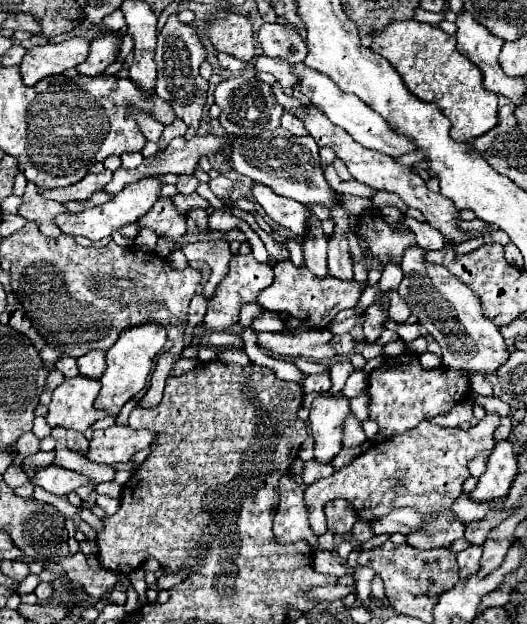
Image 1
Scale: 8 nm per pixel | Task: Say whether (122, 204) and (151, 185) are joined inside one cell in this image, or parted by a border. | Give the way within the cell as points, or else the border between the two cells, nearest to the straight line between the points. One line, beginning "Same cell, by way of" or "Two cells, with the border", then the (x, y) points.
Same cell, by way of (137, 197)

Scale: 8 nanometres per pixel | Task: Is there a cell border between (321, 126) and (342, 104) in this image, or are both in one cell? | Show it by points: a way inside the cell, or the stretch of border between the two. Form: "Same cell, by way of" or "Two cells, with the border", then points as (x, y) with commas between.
Two cells, with the border (310, 104), (318, 107), (335, 125), (342, 127), (363, 147), (375, 149), (375, 151), (386, 153), (394, 158)

